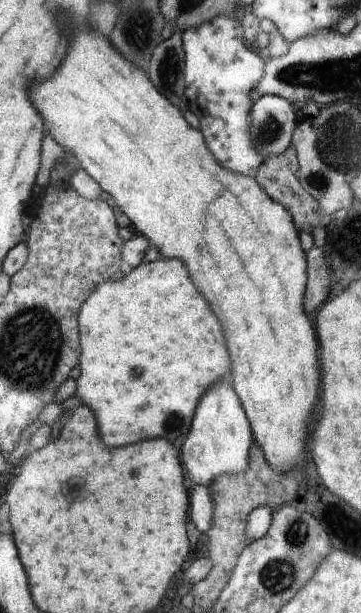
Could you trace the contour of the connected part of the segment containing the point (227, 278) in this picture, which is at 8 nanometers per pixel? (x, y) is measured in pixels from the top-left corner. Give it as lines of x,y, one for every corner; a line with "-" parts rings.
77,30
73,34
69,56
67,56
65,64
57,70
57,74
51,80
35,86
31,92
33,92
33,102
35,102
37,110
41,110
43,118
45,118
47,128
49,128
47,131
51,131
55,140
80,160
81,168
85,169
101,185
104,192
110,195
111,201
116,203
120,211
129,218
137,232
147,237
153,246
157,246
161,250
162,256
185,260
189,272
193,274
193,282
197,282
197,288
201,290
201,294
205,294
205,298
209,298
213,312
217,314
217,318
221,318
221,324
225,326
229,354
233,358
230,380
244,404
252,426
253,438
256,439
265,460
273,471
285,473
288,470
294,470
295,464
299,464
299,460
303,460
303,446
305,446
305,438
307,438
307,420
319,398
319,372
317,372
315,334
309,326
307,316
301,310
303,286
305,286
305,260
303,260
303,252
301,252
297,232
293,228
289,213
280,204
271,200
257,186
253,177
227,172
215,160
211,150
207,148
203,134
189,126
189,122
179,112
179,108
173,106
167,100
167,96
163,96
163,93
153,86
149,76
139,66
125,60
119,52
115,54
115,48
111,46
111,42
97,30

